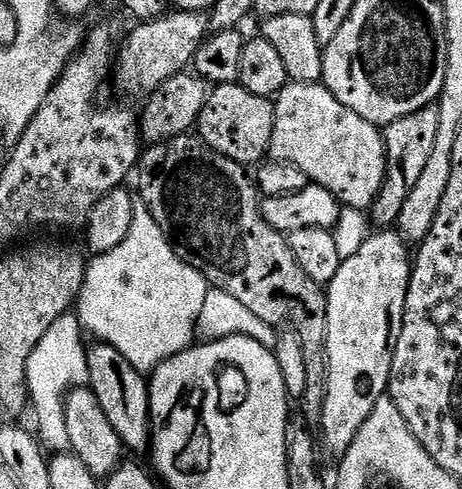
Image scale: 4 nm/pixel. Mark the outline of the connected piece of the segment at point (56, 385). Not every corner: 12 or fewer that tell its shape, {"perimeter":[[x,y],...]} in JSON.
{"perimeter":[[74,312],[61,315],[27,364],[37,436],[71,448],[63,400],[89,379]]}

